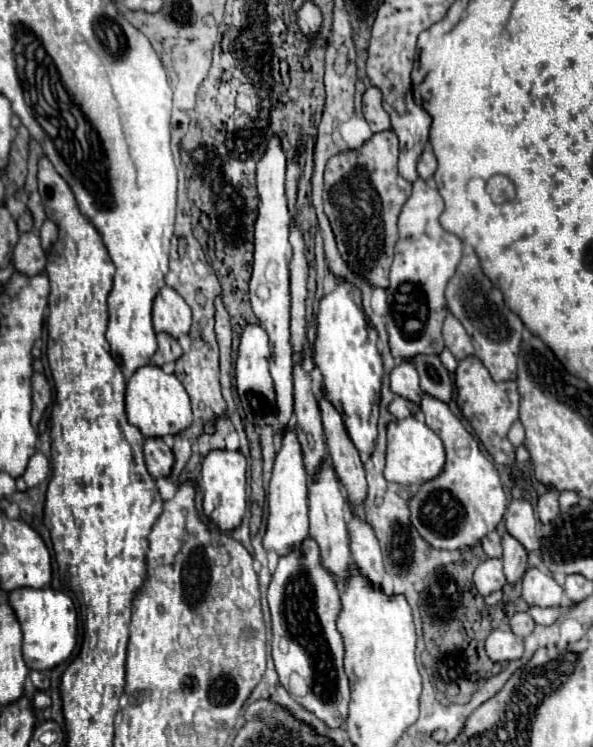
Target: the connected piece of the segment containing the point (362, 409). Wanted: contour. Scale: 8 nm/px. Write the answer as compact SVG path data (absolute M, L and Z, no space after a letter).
M337 278L337 288L327 294L317 312L317 336L313 344L313 362L323 376L325 398L345 416L345 430L359 454L373 452L377 438L377 404L383 378L383 362L377 350L377 338L369 336L367 318L361 304L355 304L349 292L351 284Z

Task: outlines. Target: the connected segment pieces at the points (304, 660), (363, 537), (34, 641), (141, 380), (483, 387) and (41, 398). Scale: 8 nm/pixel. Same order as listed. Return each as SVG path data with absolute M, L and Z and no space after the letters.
M305 540L301 554L291 552L279 558L267 600L273 620L273 660L281 684L295 702L313 712L327 728L343 726L349 706L349 682L343 672L343 640L335 626L341 600L333 576L319 564L315 540Z
M351 514L349 518L349 532L351 532L351 556L355 562L357 572L373 586L383 588L383 558L381 548L377 544L377 538L373 536L373 530L359 514Z
M15 588L7 602L23 630L23 658L31 670L51 670L71 656L77 636L77 612L67 594L51 588Z
M145 366L139 368L129 380L127 380L127 392L125 392L125 406L127 406L127 420L129 424L137 426L145 438L161 438L165 434L179 434L187 426L191 426L191 404L185 388L181 388L181 382L173 374L165 374L157 366Z
M469 356L459 362L455 372L455 386L457 386L457 406L461 408L463 416L469 420L473 430L477 432L479 440L493 456L497 464L513 466L515 464L515 446L507 440L507 432L515 420L519 420L519 392L517 382L495 382L489 370L481 364L477 356Z
M43 374L31 376L31 392L33 392L33 410L31 410L31 424L37 428L47 404L51 402L51 388Z

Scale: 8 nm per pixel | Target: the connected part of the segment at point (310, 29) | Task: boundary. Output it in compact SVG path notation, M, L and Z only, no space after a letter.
M305 2L297 14L297 22L299 28L303 30L303 34L307 34L313 40L313 34L319 30L321 26L321 14L319 8L313 2Z

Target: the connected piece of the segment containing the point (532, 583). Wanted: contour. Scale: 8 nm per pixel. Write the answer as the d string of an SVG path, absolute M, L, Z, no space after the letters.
M527 568L523 574L523 598L529 606L559 606L563 602L563 588L547 570Z

